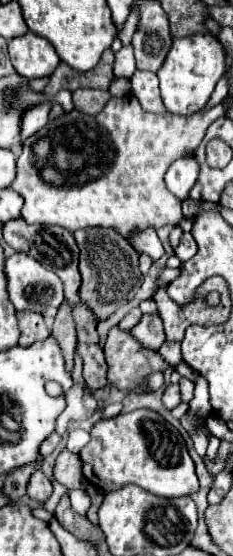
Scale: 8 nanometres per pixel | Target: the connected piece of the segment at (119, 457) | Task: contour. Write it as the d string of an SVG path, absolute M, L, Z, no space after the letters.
M136 409L130 413L120 413L112 419L98 421L90 431L90 443L80 451L82 471L90 485L100 491L116 491L128 483L134 483L158 497L184 497L198 491L198 477L194 473L194 461L188 455L184 439L176 427L172 427L160 413L150 409Z

